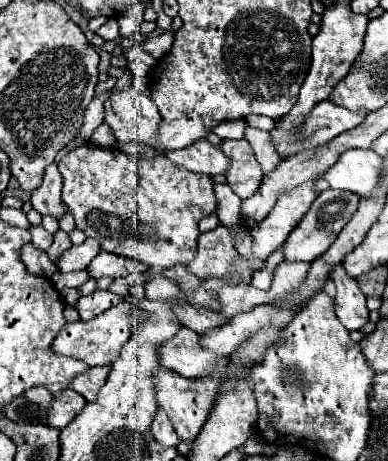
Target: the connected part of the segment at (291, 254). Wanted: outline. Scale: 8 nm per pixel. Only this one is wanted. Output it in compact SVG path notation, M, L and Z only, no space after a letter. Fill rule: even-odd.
M338 189L322 191L316 197L316 201L312 203L312 209L298 223L298 229L294 229L294 233L290 233L290 237L286 239L286 243L282 247L284 261L290 261L290 263L294 263L294 261L306 261L306 263L316 261L334 243L334 239L338 237L342 227L350 221L350 217L354 215L356 209L358 209L358 195L338 191Z

